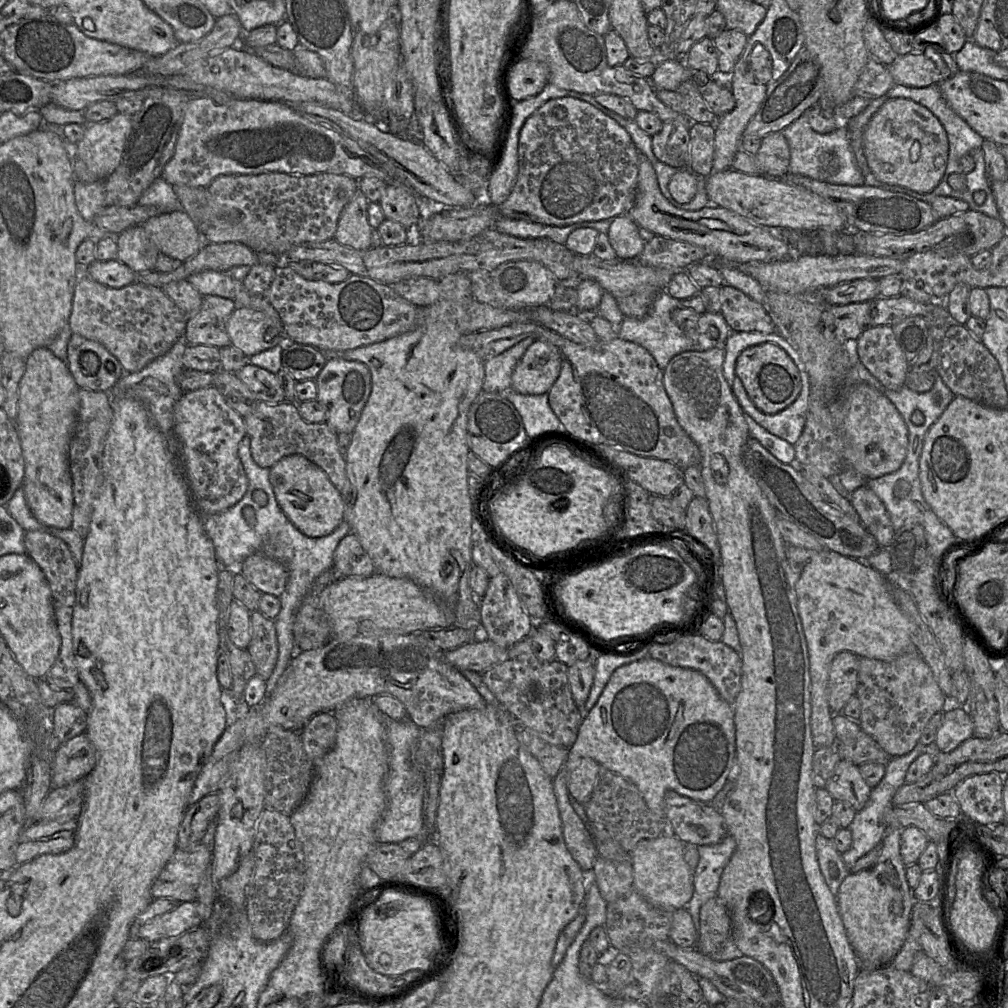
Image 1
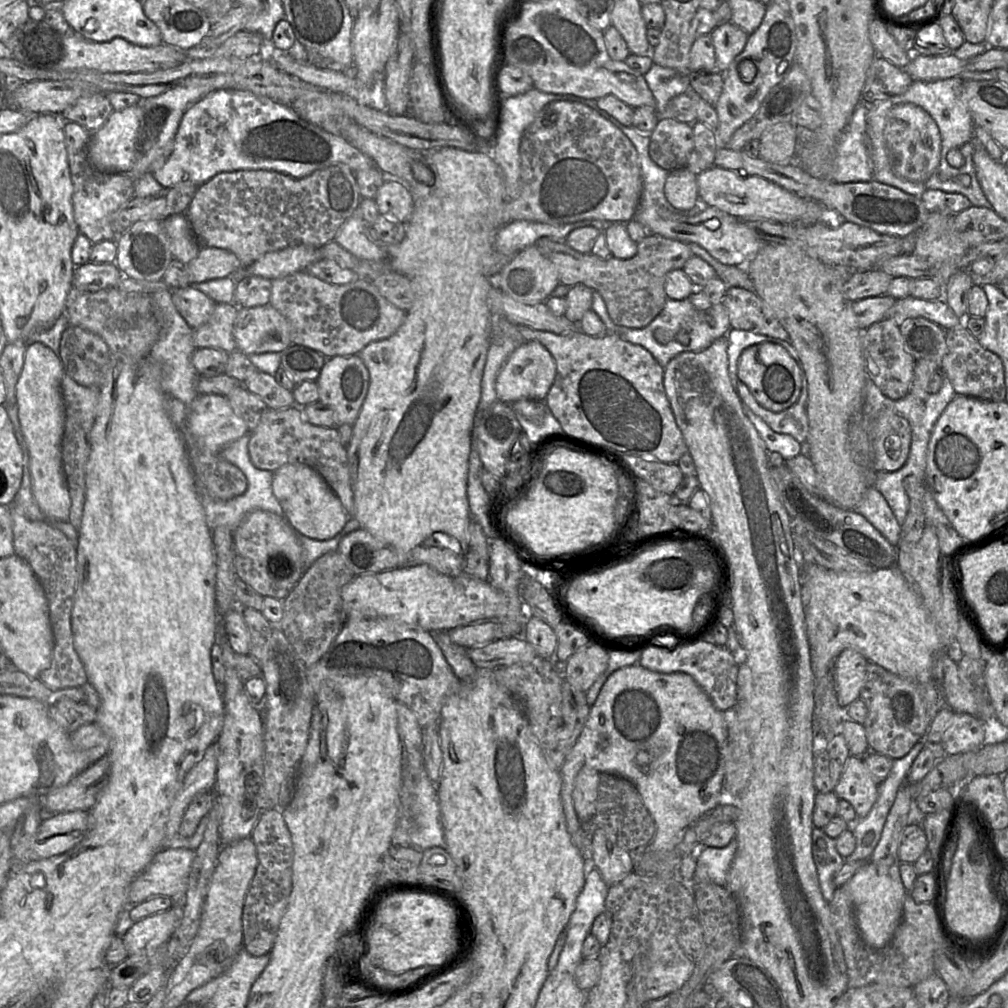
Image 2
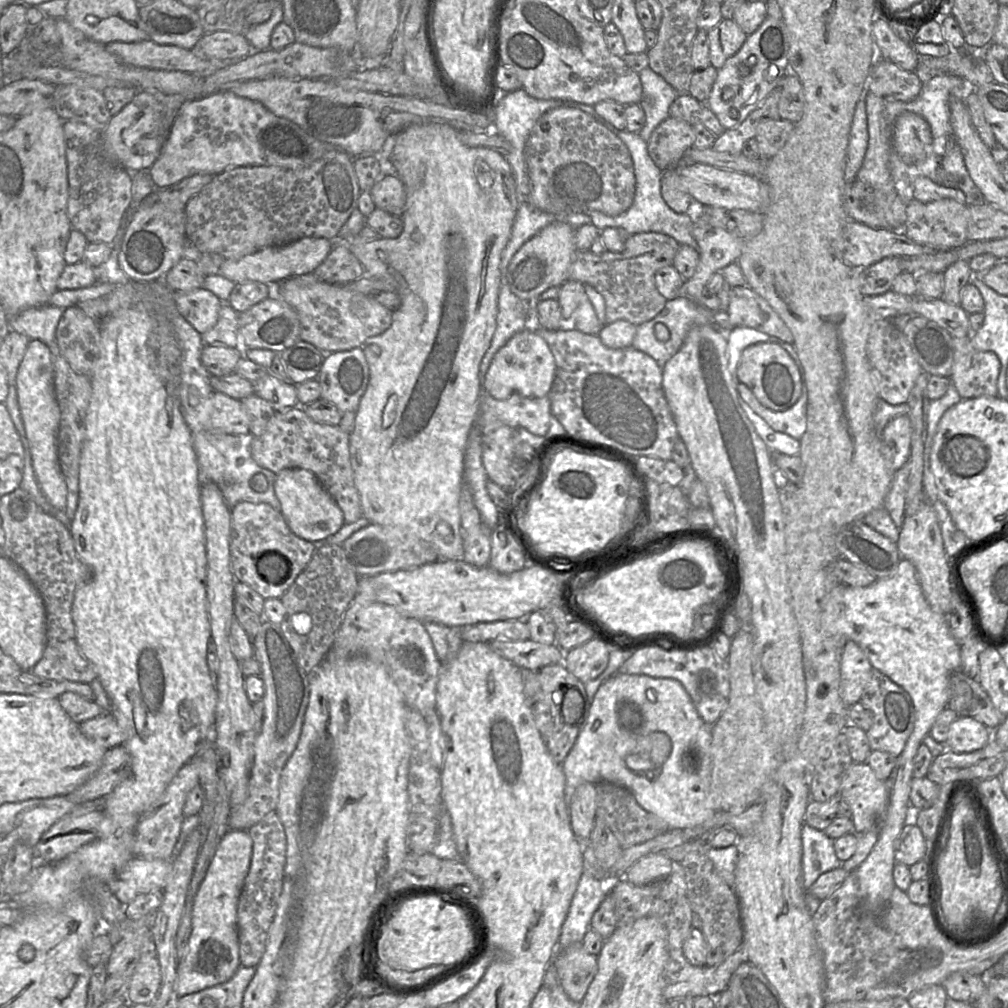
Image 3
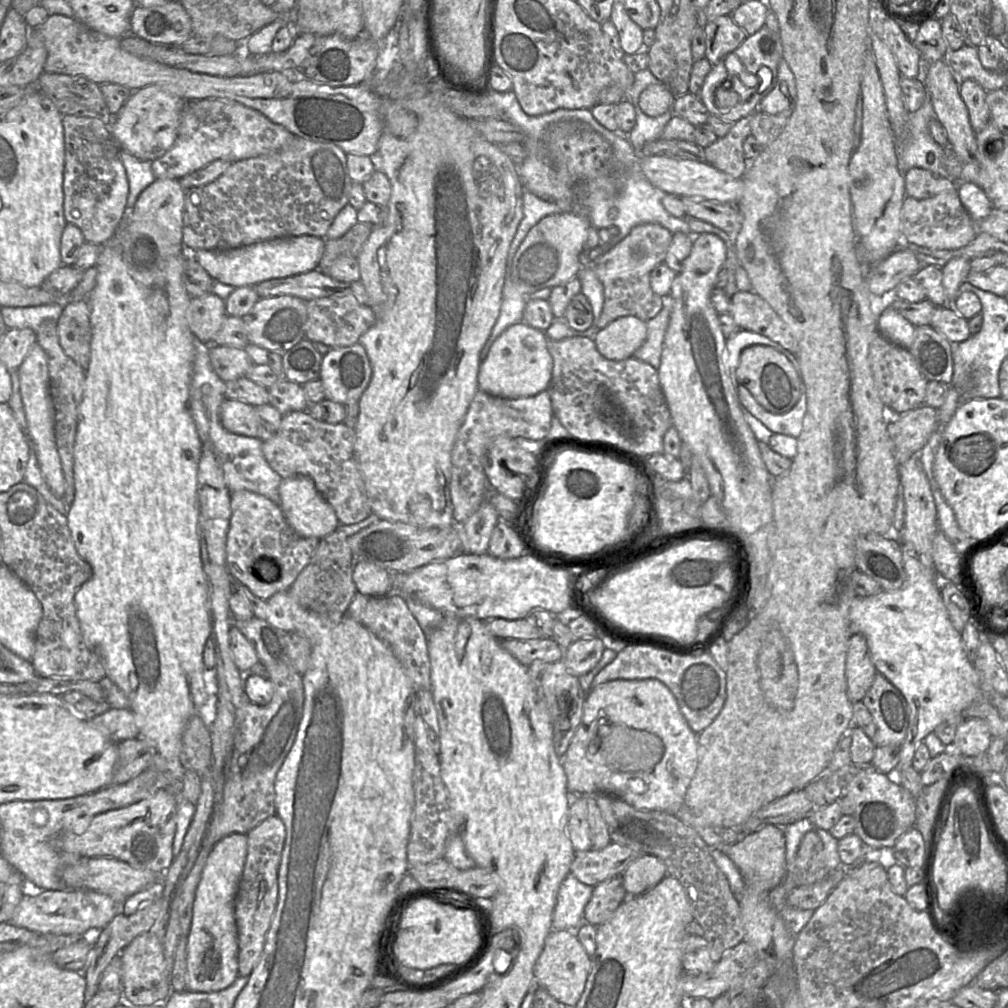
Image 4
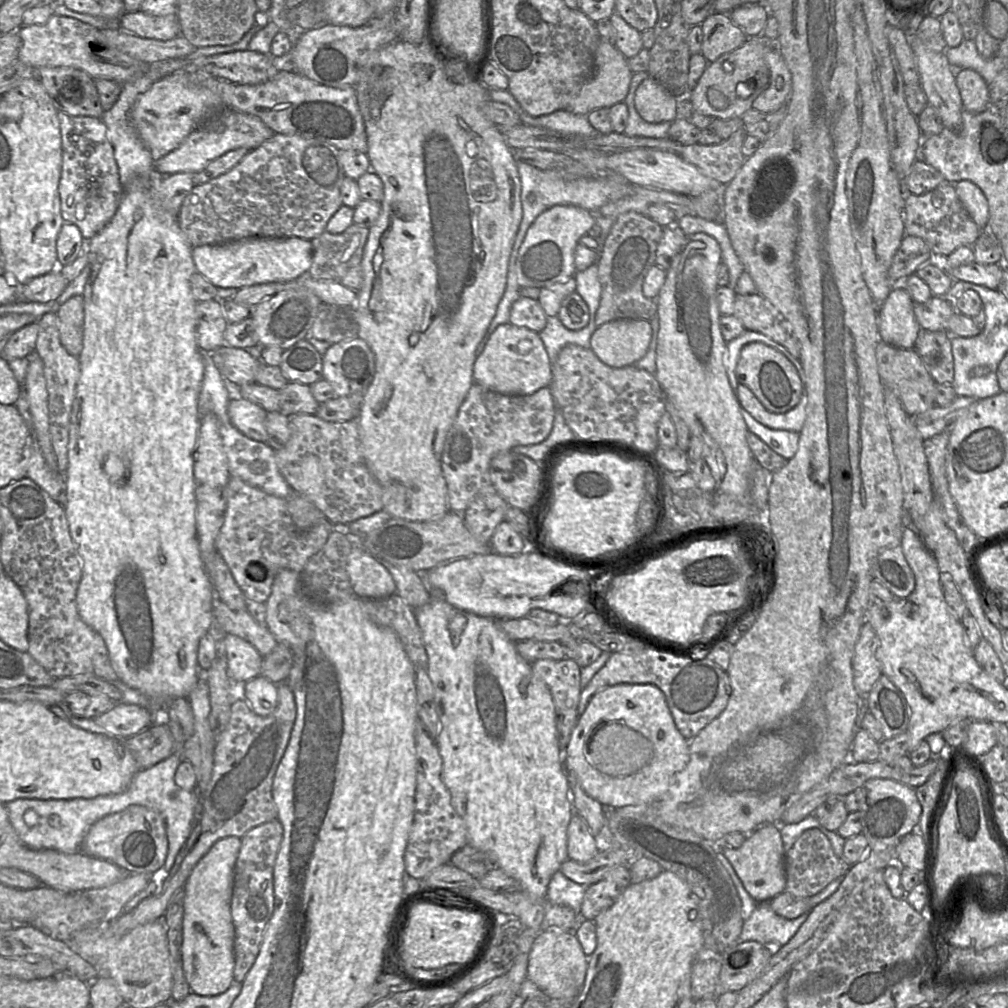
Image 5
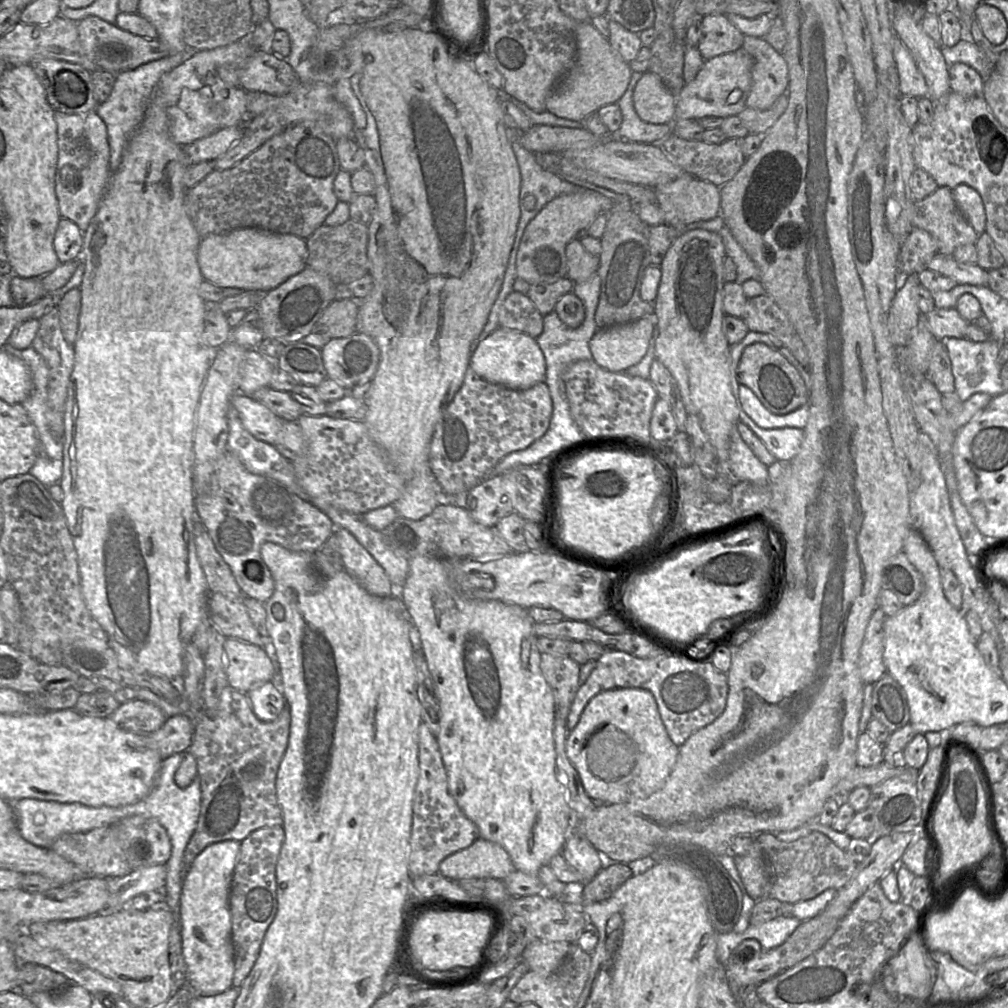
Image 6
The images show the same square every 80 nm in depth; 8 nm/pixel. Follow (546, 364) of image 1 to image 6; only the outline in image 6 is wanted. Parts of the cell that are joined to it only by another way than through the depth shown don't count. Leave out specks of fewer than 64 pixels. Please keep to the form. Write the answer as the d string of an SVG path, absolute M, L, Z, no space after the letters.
M498 328L485 338L471 354L469 366L482 379L515 390L544 382L546 375L545 358L536 339L507 328Z

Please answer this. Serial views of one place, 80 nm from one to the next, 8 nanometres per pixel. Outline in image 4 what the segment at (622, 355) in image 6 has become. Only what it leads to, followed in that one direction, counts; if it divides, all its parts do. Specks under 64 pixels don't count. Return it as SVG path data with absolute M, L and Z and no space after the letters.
M624 316L598 329L594 342L606 359L621 361L633 356L646 339L646 322L633 316Z

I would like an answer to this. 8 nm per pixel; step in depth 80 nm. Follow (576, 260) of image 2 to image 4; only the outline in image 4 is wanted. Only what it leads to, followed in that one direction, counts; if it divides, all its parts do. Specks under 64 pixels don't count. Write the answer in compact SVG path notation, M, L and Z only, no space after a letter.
M641 224L641 225L634 227L630 231L630 233L628 235L626 235L623 239L616 242L614 245L610 245L610 247L601 256L596 258L596 260L593 260L592 263L585 264L585 265L590 265L592 267L597 278L599 279L599 281L603 285L604 303L603 303L603 308L601 311L599 321L597 322L598 329L601 329L601 328L605 327L607 324L609 324L610 322L614 321L615 319L618 319L618 318L624 317L624 316L633 316L633 317L636 317L642 321L647 322L649 319L653 318L654 316L656 316L660 312L660 310L664 306L664 298L655 294L653 292L653 290L651 289L650 274L656 266L658 266L662 263L664 264L665 256L666 256L667 250L669 248L669 245L671 243L671 240L672 240L672 233L669 232L668 230L666 230L665 228L663 228L657 224Z

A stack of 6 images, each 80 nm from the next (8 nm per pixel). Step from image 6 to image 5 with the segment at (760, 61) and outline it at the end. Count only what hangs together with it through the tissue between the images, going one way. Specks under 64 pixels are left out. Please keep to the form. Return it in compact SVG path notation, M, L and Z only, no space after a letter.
M773 46L765 57L770 71L770 84L754 100L752 108L761 112L775 112L789 102L792 92L791 73L779 50Z

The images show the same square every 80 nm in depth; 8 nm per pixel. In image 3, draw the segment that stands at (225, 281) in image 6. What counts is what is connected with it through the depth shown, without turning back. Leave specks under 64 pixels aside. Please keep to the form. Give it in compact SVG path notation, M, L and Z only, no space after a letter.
M305 237L294 242L269 246L238 260L226 259L221 265L218 275L223 276L234 283L257 281L265 284L275 284L289 277L313 273L323 262L333 246L333 242L318 237Z

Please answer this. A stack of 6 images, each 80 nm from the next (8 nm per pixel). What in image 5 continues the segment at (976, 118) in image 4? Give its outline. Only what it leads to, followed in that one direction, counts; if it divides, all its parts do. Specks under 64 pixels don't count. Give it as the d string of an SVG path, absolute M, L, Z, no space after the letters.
M958 69L956 84L959 88L964 109L971 113L981 113L990 107L988 84L972 69Z

